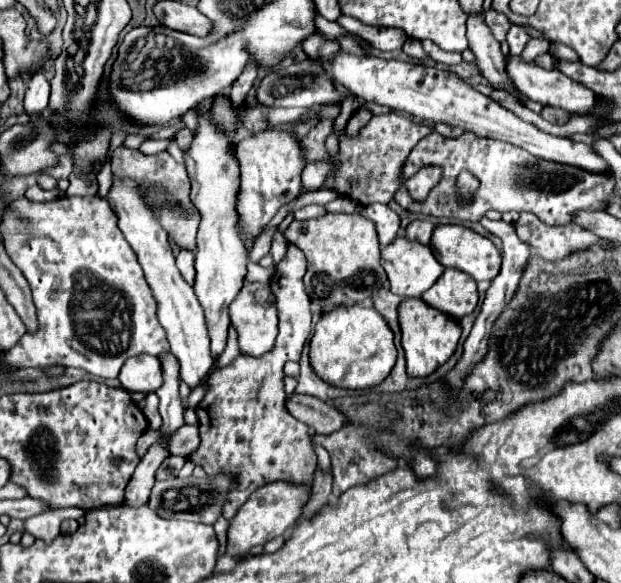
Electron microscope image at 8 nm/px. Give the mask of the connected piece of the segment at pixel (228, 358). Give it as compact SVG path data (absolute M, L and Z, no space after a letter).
M229 326L227 344L223 353L215 361L209 373L229 365L237 356L240 355L240 350L237 342L237 332L233 326Z

